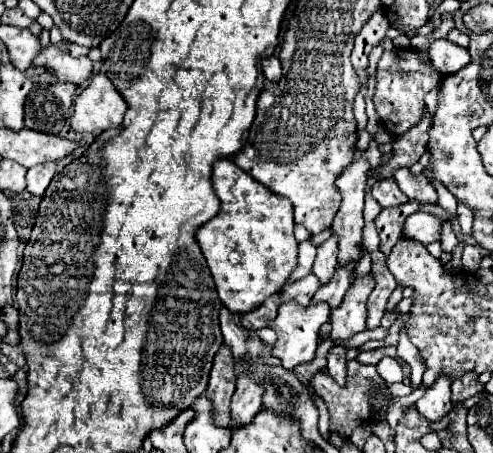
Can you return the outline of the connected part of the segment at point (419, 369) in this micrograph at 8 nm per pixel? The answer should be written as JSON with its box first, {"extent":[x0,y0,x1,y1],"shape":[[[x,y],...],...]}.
{"extent":[398,328,426,388],"shape":[[[406,328],[400,330],[400,344],[398,344],[398,358],[402,358],[404,362],[410,364],[412,368],[412,376],[410,376],[410,386],[412,388],[420,388],[422,384],[422,374],[426,370],[426,362],[422,360],[418,348],[408,340],[406,336]]]}

